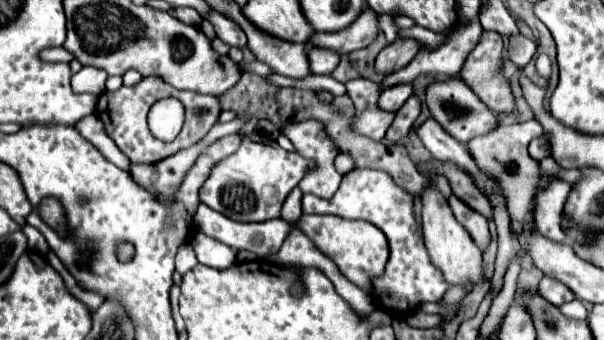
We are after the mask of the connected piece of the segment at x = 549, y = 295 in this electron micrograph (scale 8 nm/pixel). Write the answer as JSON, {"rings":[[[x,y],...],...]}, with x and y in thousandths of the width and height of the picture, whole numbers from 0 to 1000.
{"rings":[[[899,815],[892,832],[892,862],[916,897],[932,897],[935,885],[949,885],[952,868],[945,862],[945,850],[939,850],[939,838],[932,838],[929,826],[919,826],[912,815]]]}

